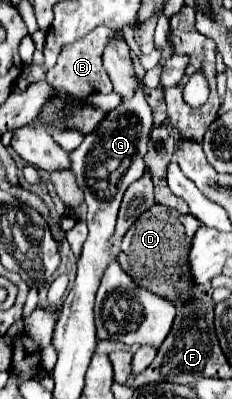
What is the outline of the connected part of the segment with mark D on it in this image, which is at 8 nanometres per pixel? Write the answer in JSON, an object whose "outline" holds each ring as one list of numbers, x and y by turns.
{"outline":[[153,204,123,236,119,266,135,280,139,286,149,288,161,298,167,298,173,306,181,302,191,302,195,298,195,280,191,278,191,268,187,266,189,248,201,222,193,214,181,214,175,208]]}

